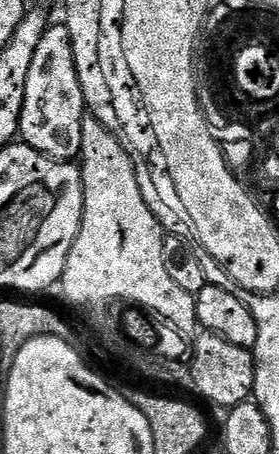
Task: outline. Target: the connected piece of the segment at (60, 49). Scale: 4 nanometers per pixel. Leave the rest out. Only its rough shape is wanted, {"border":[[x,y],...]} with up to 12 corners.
{"border":[[47,27],[18,123],[54,160],[82,154],[87,115],[72,38]]}

